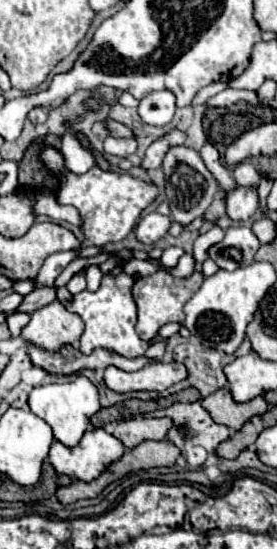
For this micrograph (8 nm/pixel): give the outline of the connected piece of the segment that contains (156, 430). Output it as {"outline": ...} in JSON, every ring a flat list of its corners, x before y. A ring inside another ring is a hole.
{"outline":[[133,417,133,419,123,419,115,425,113,435,129,449,137,447,139,443,153,439,153,441,161,441,167,437,167,431,171,429,171,419,169,417,161,417,161,419,151,419,151,417]]}

